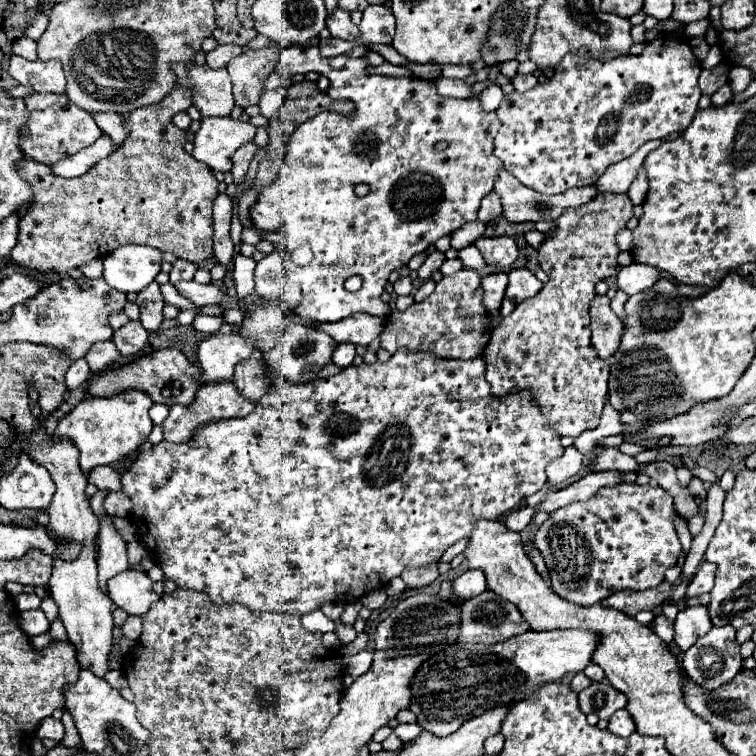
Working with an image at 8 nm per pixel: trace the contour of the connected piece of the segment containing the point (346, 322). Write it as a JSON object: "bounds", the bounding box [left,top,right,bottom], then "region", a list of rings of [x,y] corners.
{"bounds":[318,314,384,346],"region":[[[356,314],[356,316],[344,318],[340,322],[318,324],[318,330],[330,334],[336,342],[352,342],[356,346],[358,344],[368,346],[384,330],[384,318],[376,318],[376,316],[368,316],[368,314]]]}

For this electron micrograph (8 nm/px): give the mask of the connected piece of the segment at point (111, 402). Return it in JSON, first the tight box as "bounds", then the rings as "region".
{"bounds":[54,390,152,474],"region":[[[124,390],[114,396],[90,396],[78,402],[76,408],[58,422],[54,438],[70,438],[78,450],[82,450],[80,468],[88,474],[100,464],[118,462],[146,442],[152,432],[152,420],[148,416],[150,406],[152,398],[140,390]]]}

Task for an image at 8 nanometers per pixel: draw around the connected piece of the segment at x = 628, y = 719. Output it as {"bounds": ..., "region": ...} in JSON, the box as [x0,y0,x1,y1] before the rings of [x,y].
{"bounds":[608,710,636,738],"region":[[[620,710],[620,712],[616,712],[616,714],[610,718],[610,726],[608,726],[608,730],[614,732],[616,736],[626,738],[626,736],[630,736],[636,728],[634,728],[634,720],[632,720],[632,716],[630,716],[626,710]]]}

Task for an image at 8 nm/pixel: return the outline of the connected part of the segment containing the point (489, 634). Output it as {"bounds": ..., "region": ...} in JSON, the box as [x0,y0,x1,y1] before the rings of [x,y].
{"bounds":[458,590,530,644],"region":[[[490,590],[482,592],[462,604],[462,626],[460,626],[460,638],[458,638],[460,642],[496,644],[500,640],[508,640],[508,638],[512,638],[520,632],[528,632],[528,630],[530,630],[530,624],[522,618],[520,610],[512,602],[496,596]]]}

